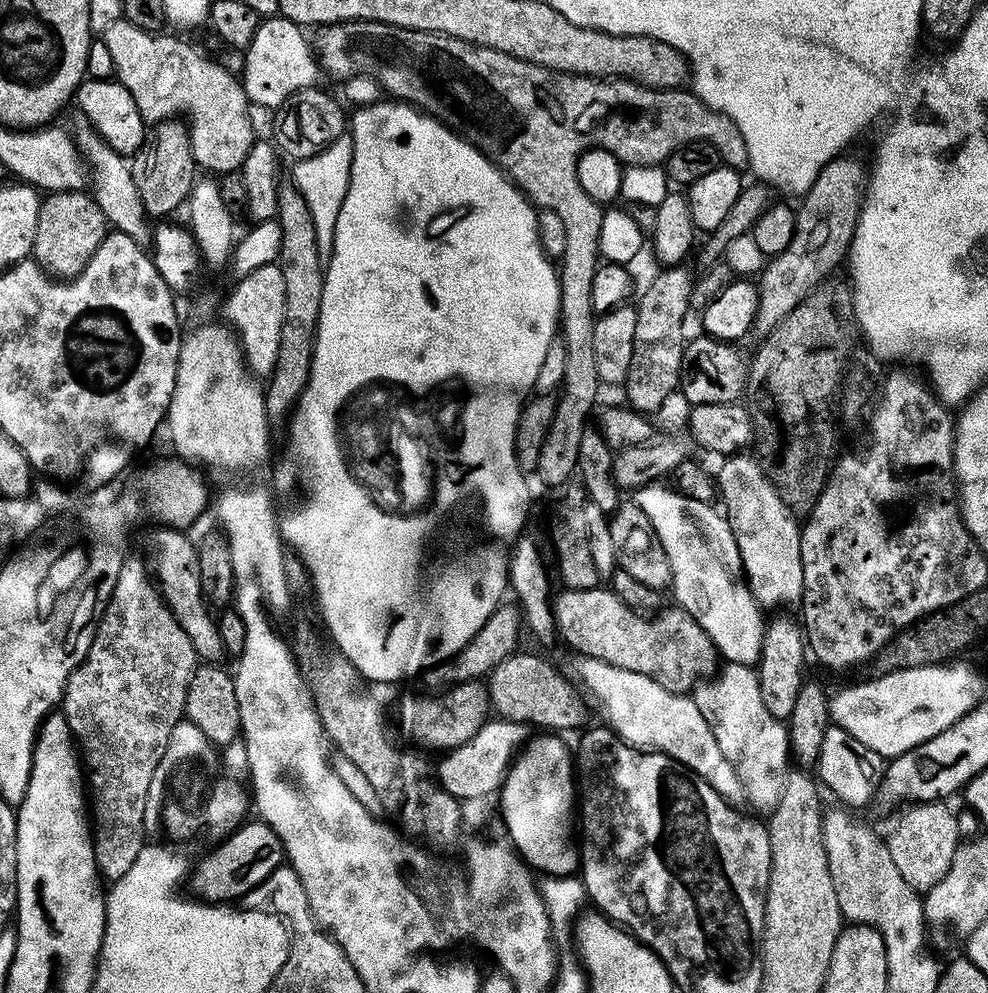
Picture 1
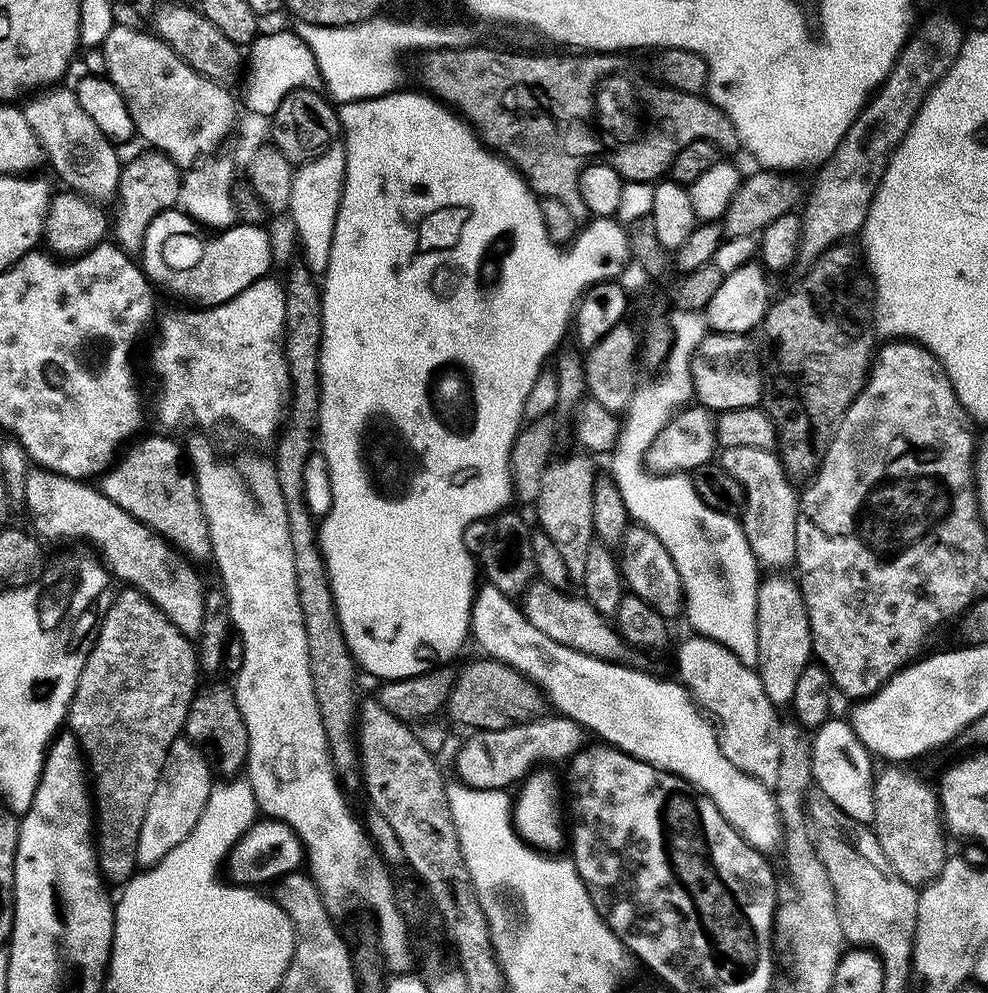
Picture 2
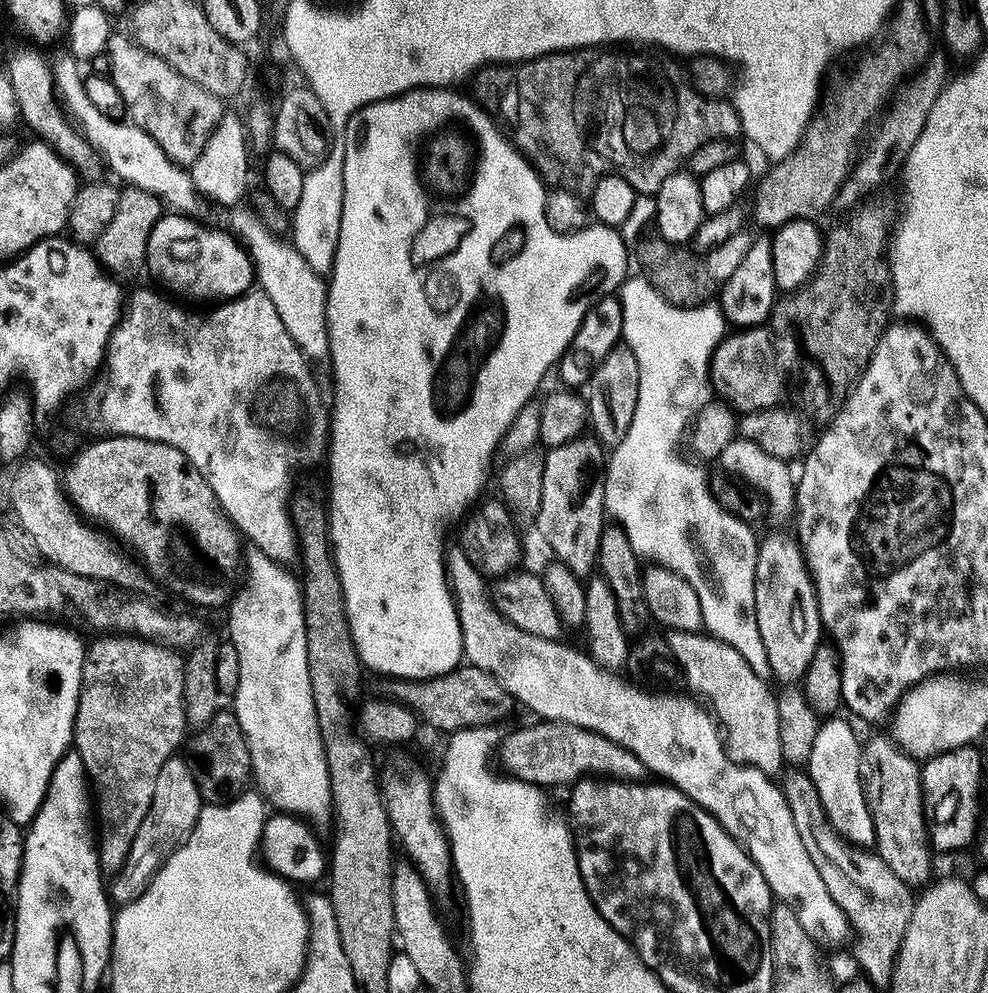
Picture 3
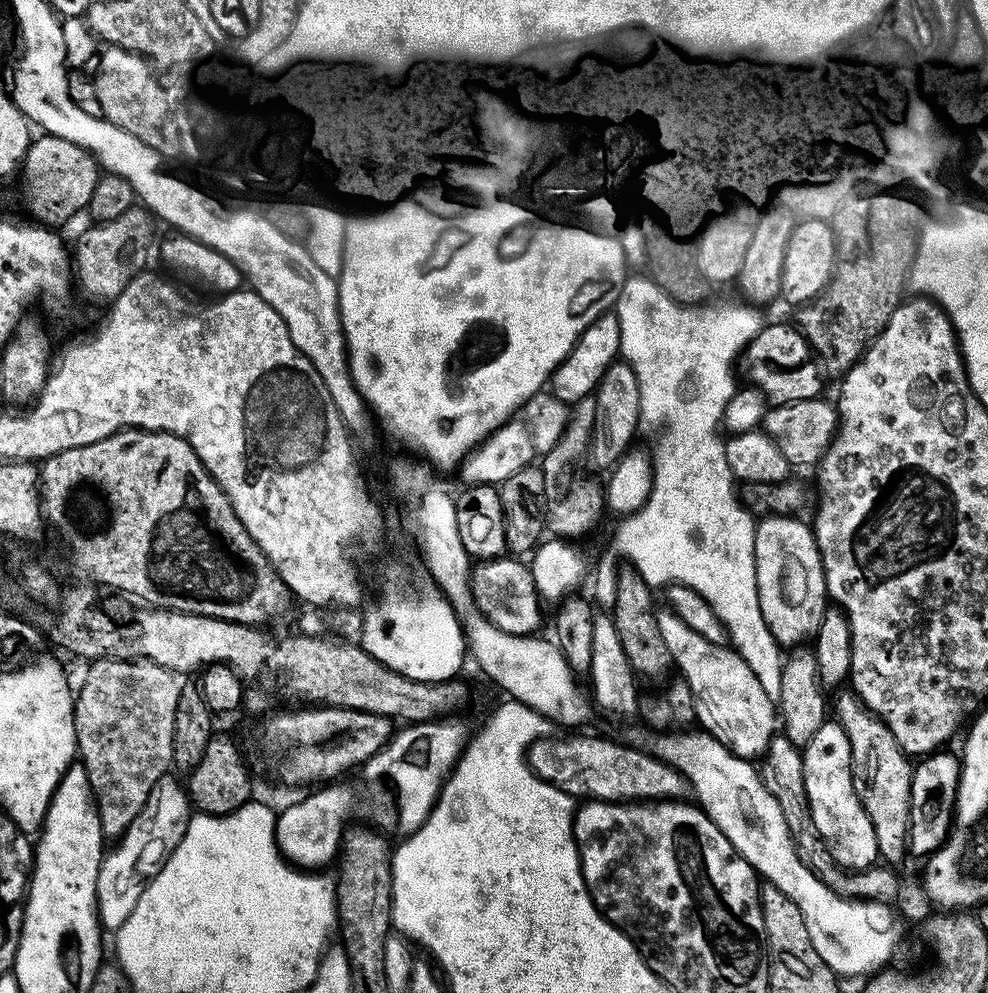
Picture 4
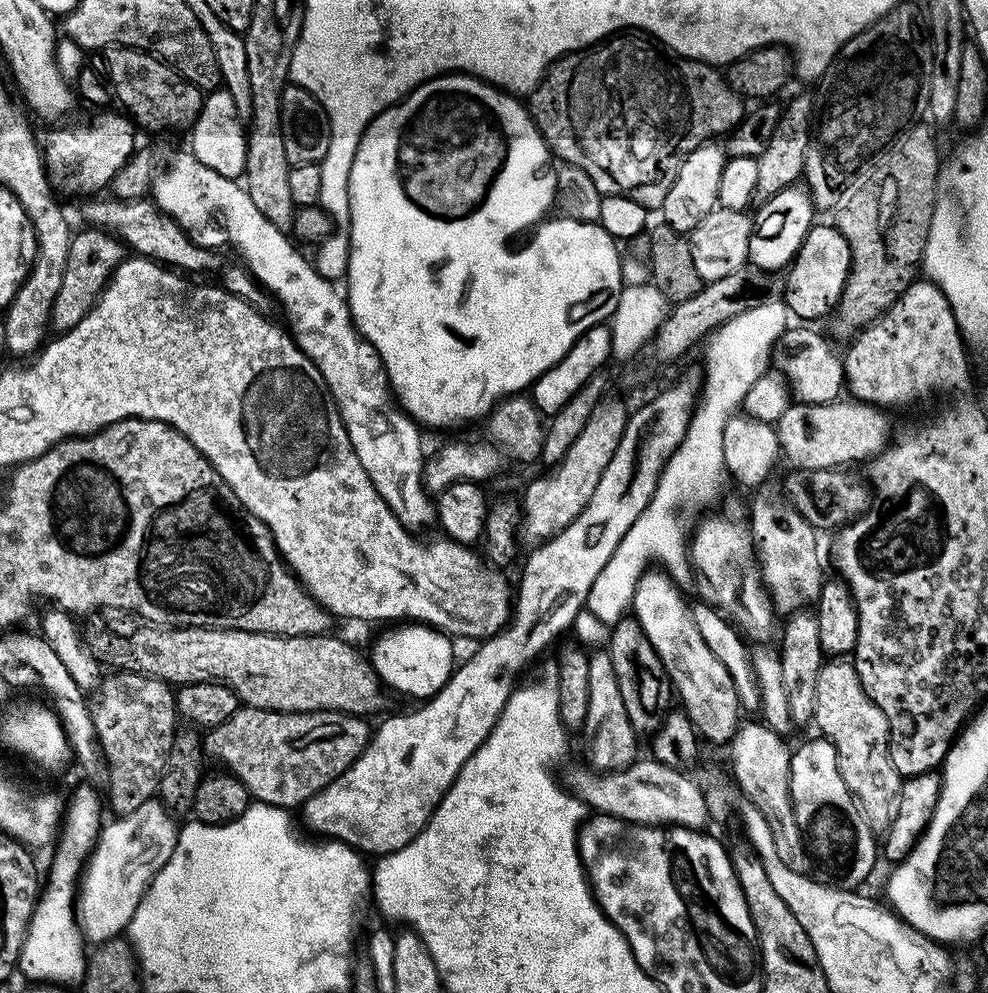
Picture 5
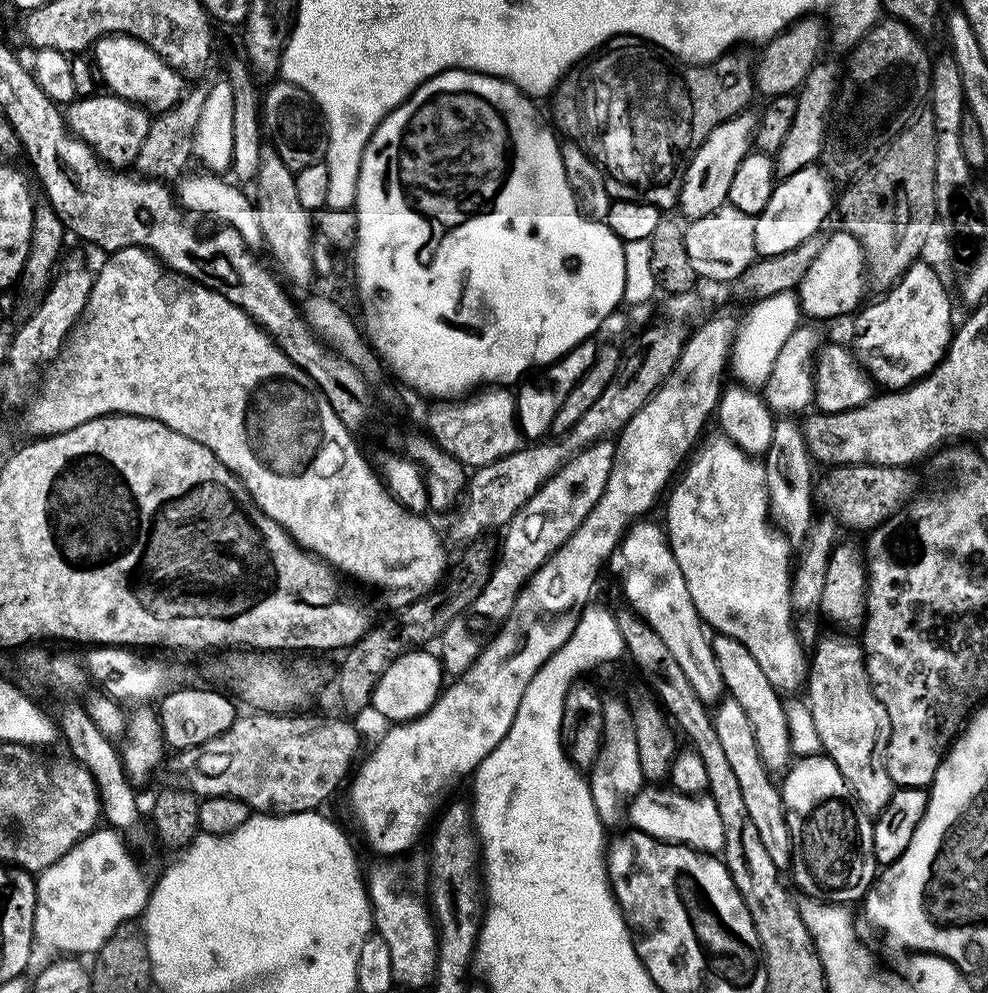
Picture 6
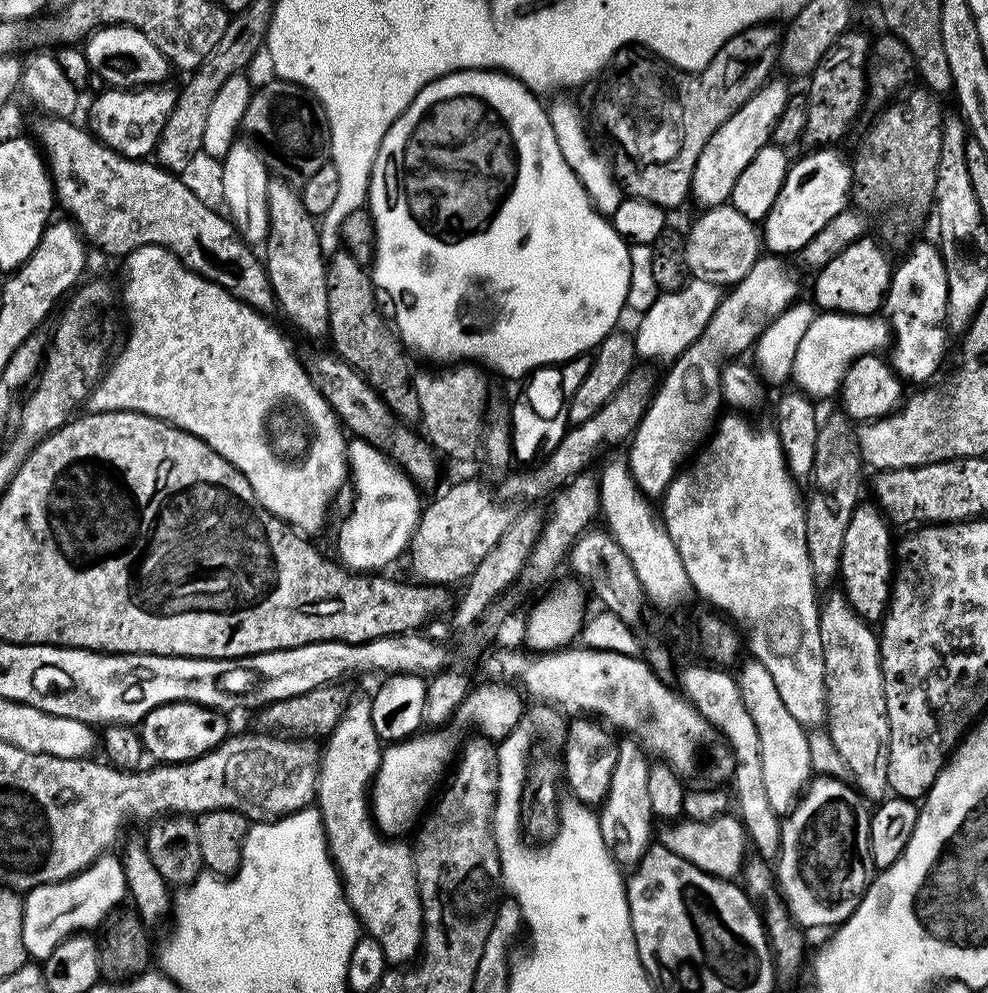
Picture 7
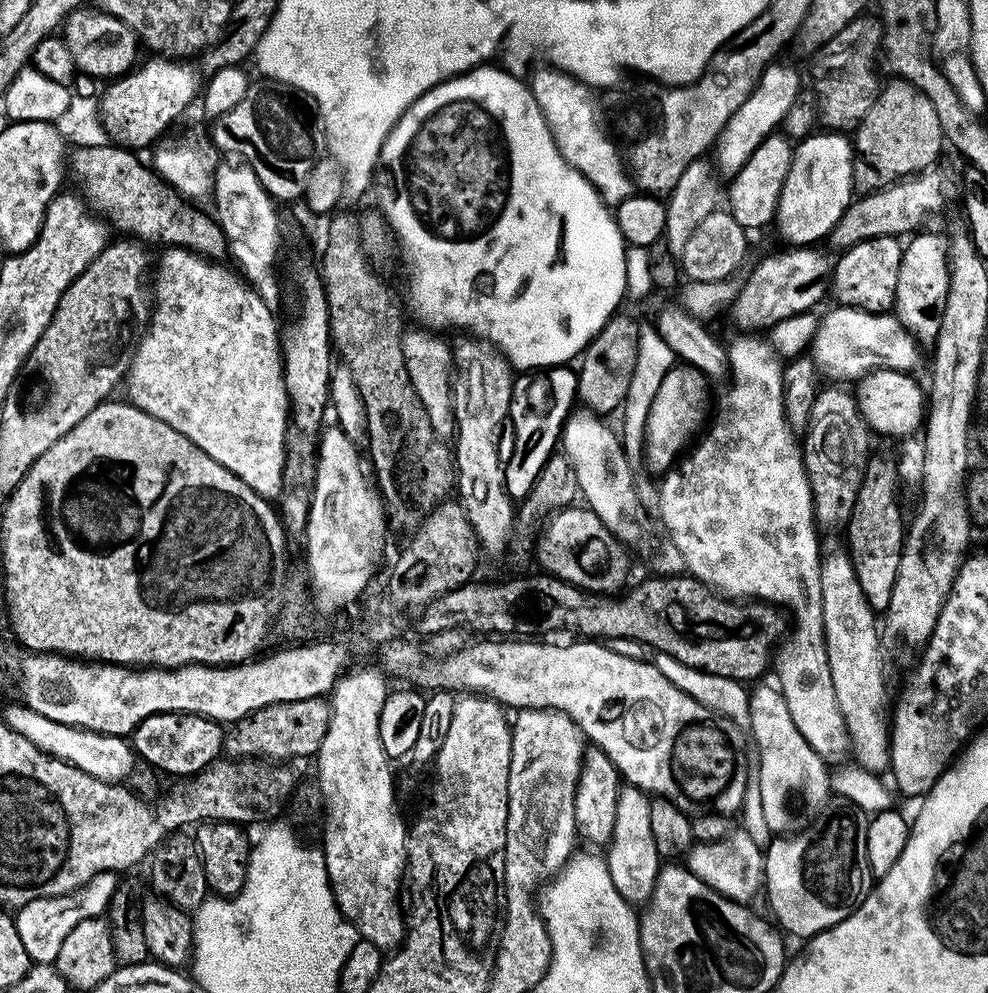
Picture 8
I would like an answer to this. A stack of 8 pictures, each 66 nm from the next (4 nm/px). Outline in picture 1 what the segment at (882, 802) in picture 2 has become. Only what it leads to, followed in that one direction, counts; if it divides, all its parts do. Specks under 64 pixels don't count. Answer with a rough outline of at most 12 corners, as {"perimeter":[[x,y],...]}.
{"perimeter":[[944,802],[913,803],[886,836],[920,894],[946,878],[962,843]]}

